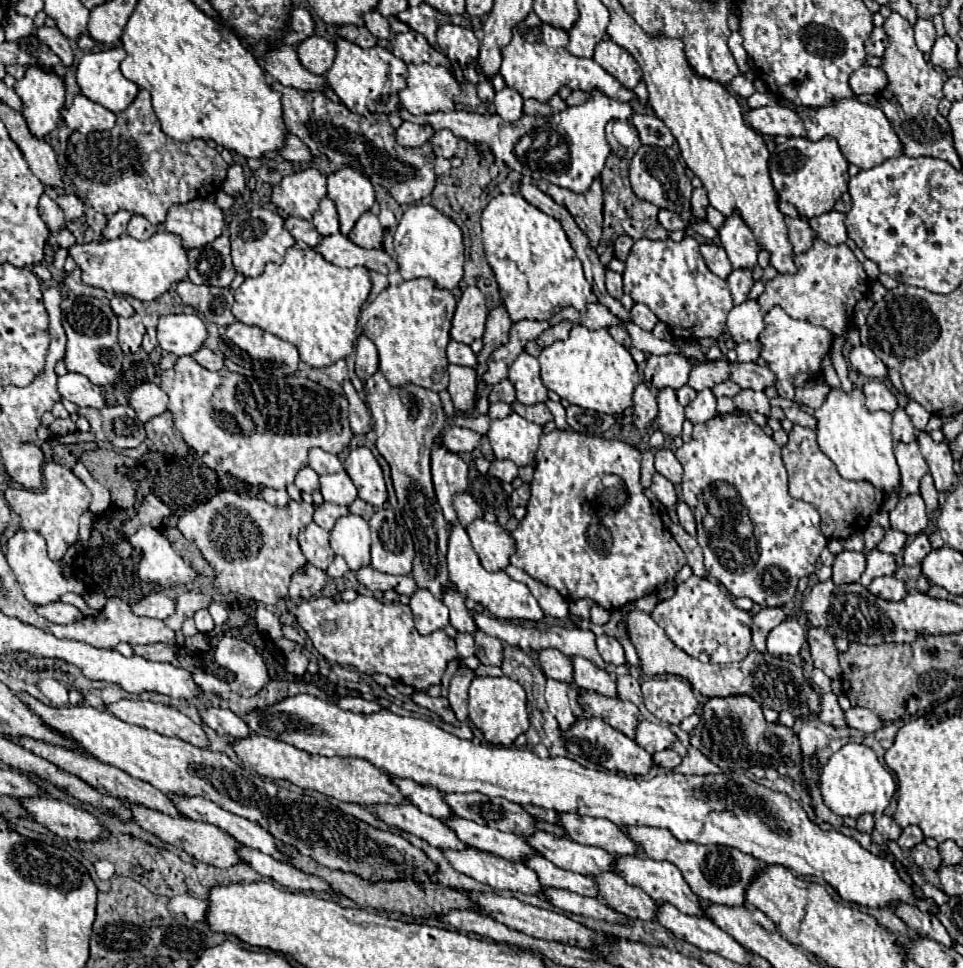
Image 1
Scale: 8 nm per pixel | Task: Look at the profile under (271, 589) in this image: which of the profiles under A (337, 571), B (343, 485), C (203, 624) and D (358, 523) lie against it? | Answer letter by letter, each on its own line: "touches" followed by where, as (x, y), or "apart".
A: apart
B: touches (335, 503)
C: apart
D: touches (336, 520)

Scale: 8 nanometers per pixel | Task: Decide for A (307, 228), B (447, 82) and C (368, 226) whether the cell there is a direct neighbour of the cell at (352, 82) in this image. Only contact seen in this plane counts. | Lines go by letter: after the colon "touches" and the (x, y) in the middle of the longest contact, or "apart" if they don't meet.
A: apart
B: touches (405, 87)
C: apart

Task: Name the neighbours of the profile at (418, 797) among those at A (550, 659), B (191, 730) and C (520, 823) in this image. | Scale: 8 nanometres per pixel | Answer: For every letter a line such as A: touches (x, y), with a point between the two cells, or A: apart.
A: apart
B: apart
C: touches (446, 803)

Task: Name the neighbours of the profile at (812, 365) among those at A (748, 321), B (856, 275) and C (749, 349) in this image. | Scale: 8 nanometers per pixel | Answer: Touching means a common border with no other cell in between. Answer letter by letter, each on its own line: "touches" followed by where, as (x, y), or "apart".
A: touches (765, 327)
B: touches (800, 320)
C: touches (762, 347)

